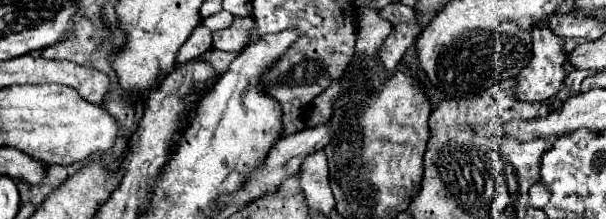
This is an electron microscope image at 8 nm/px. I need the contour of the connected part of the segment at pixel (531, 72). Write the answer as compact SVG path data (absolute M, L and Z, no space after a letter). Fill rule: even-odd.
M534 25L532 61L530 65L526 65L526 69L520 69L520 73L516 75L516 85L512 87L514 99L516 101L546 101L546 99L556 97L556 93L564 85L564 79L568 77L566 61L568 61L568 55L564 51L564 39L554 35L548 27Z

